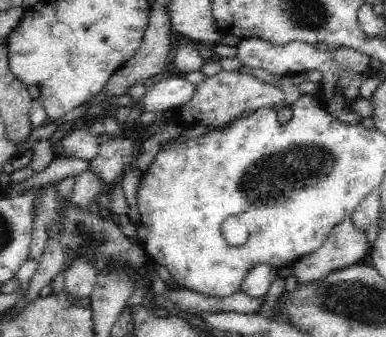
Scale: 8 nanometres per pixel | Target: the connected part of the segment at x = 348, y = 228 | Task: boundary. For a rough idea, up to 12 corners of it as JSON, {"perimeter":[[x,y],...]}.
{"perimeter":[[347,216],[317,252],[293,264],[297,284],[355,266],[367,230]]}

